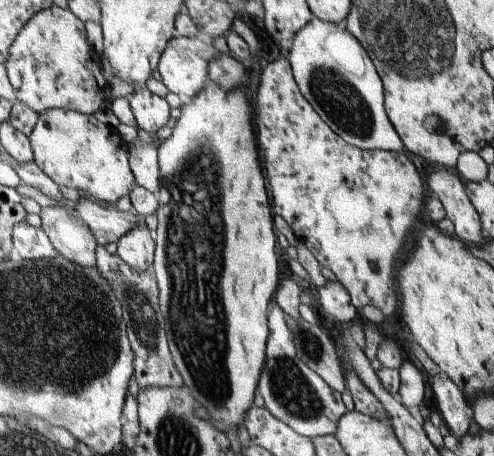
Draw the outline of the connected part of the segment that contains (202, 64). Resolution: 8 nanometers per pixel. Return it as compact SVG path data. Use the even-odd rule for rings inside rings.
M173 37L165 46L158 63L162 82L171 93L180 97L183 104L188 104L189 99L192 100L209 81L208 63L217 59L219 54L212 43L207 44L197 37Z

